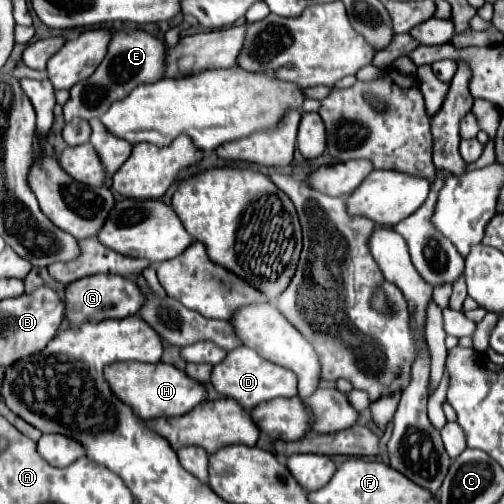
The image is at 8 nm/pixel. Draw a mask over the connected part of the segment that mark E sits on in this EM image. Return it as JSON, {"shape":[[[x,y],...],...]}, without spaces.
{"shape":[[[115,30],[109,44],[109,52],[99,64],[99,68],[87,80],[77,82],[71,88],[71,98],[63,106],[65,122],[69,122],[71,118],[101,118],[113,102],[123,100],[133,88],[141,84],[153,84],[155,80],[163,78],[163,58],[165,46],[155,36],[143,30]]]}

